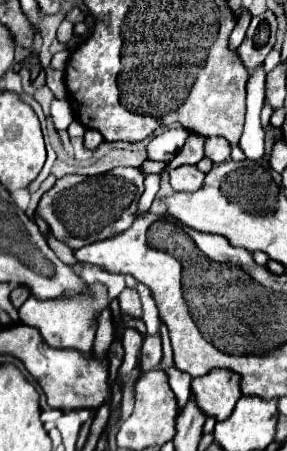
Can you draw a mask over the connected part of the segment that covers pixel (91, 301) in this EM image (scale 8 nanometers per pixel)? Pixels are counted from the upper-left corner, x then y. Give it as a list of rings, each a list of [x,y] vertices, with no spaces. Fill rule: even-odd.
[[[94,282],[94,284],[88,284],[86,292],[78,292],[74,296],[60,296],[54,300],[38,300],[36,296],[30,296],[20,306],[20,320],[28,326],[38,328],[50,346],[76,348],[88,354],[94,342],[94,334],[96,334],[96,318],[104,308],[108,308],[108,304],[110,300],[108,300],[106,286],[100,282]]]

